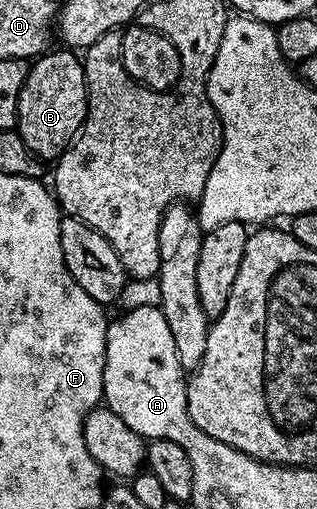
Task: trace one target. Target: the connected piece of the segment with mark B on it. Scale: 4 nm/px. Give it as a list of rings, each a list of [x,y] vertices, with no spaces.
[[[50,50],[29,65],[27,82],[19,90],[16,132],[42,162],[56,161],[77,139],[89,110],[89,90],[85,87],[85,65],[73,50]]]

